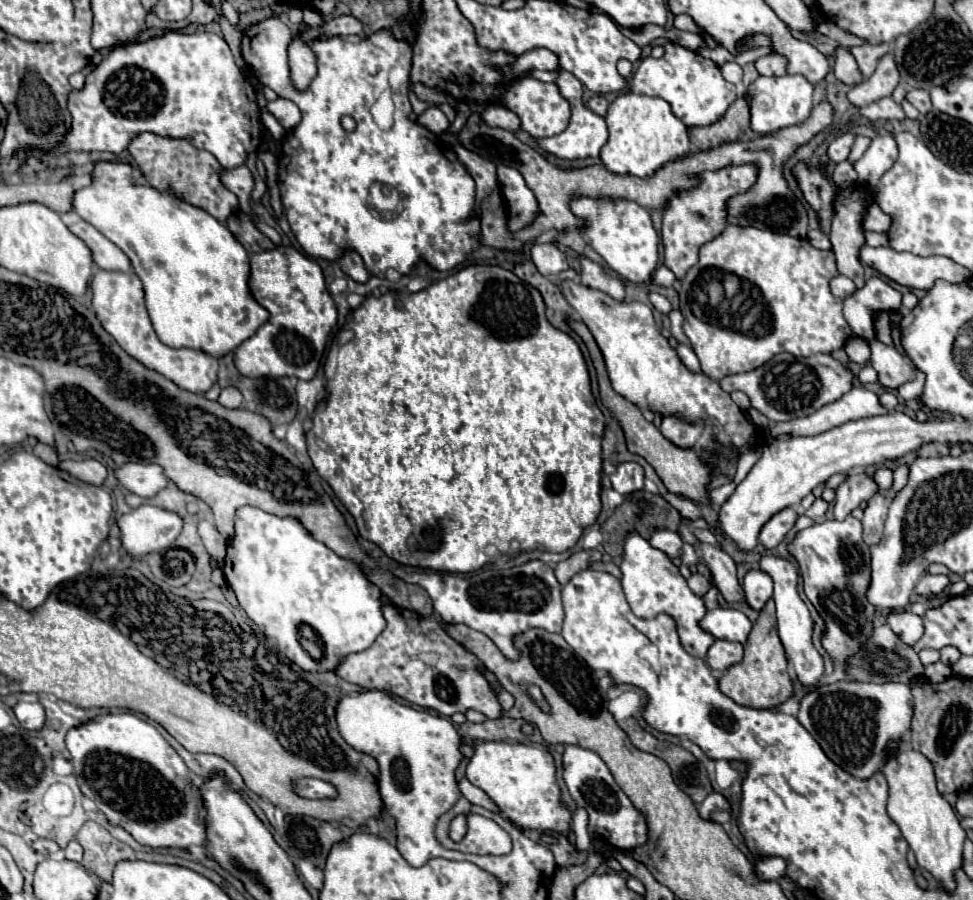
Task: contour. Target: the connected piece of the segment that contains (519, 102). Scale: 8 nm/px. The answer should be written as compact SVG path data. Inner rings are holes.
M531 76L521 78L519 82L513 82L511 88L503 92L503 96L505 96L505 106L519 116L521 128L535 138L537 136L555 136L557 132L563 132L563 118L569 120L569 114L571 114L569 104L565 104L565 100L561 100L561 94L557 92L557 88L553 88L553 84L539 82Z

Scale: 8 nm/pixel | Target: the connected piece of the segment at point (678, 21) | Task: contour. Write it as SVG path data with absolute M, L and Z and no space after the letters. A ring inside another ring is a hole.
M687 14L677 16L677 18L675 18L675 26L677 26L677 28L681 28L681 30L695 32L695 34L699 34L699 32L701 32L701 28L699 28L699 26L693 22L693 18L691 18L691 16L687 16Z

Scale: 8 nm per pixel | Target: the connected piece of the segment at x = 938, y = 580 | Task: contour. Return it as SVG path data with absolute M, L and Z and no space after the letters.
M925 574L921 576L919 584L915 586L915 592L921 596L935 596L941 594L949 584L947 576L933 576L933 574Z

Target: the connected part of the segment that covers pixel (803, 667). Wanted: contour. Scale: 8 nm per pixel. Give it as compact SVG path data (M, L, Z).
M765 554L761 558L761 570L765 574L769 574L773 578L775 590L773 590L773 600L775 600L775 610L777 610L777 630L779 630L779 640L783 644L783 650L787 654L787 660L793 664L797 680L805 686L805 688L815 688L819 678L823 676L825 668L823 668L823 656L815 650L811 636L813 636L813 618L809 608L805 606L805 602L801 600L799 592L797 592L797 582L799 582L799 574L797 568L787 562L781 556L773 556L773 554Z

